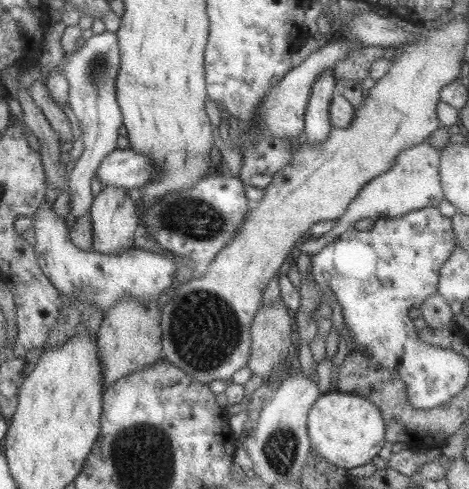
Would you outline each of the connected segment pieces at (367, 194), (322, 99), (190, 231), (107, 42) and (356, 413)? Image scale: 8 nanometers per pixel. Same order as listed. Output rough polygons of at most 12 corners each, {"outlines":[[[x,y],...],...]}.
{"outlines":[[[401,151],[358,190],[329,232],[307,236],[314,256],[363,218],[397,218],[444,199],[440,152]],[[321,71],[309,89],[301,139],[329,135],[333,71]],[[211,171],[138,213],[173,256],[211,264],[249,211],[239,177]],[[113,32],[68,55],[68,107],[83,151],[66,183],[69,212],[89,213],[89,182],[122,124]],[[322,393],[310,448],[355,468],[377,456],[385,423],[366,398]]]}

